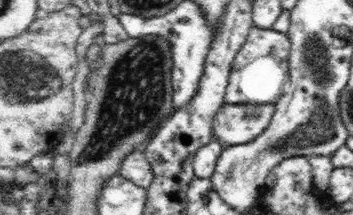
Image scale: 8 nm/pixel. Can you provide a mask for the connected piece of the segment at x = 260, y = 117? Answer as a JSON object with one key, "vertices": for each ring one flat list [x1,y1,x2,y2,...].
{"vertices":[[223,104,213,117,213,133,224,146,256,139,273,118,275,104]]}

